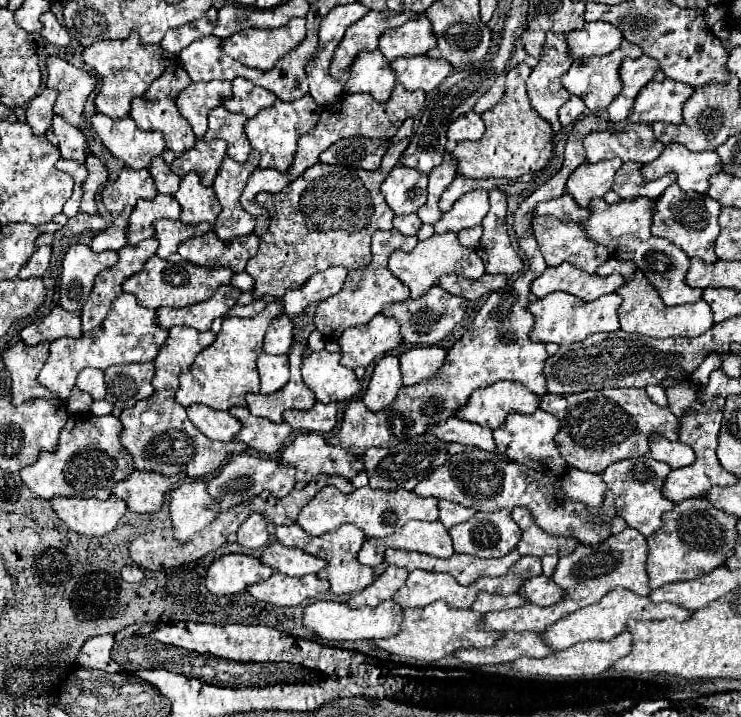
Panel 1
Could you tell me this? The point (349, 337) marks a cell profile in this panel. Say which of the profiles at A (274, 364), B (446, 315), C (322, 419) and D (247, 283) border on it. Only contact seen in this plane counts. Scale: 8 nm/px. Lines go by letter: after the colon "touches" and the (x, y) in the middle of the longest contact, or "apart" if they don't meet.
A: apart
B: touches (397, 325)
C: apart
D: apart

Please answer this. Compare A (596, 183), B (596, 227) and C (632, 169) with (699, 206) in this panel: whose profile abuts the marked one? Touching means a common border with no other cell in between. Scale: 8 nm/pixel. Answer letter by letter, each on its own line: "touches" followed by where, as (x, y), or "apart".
A: apart
B: touches (664, 237)
C: touches (664, 190)

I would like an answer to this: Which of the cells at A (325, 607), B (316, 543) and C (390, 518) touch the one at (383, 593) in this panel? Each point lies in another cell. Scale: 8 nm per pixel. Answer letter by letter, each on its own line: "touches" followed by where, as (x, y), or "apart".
A: touches (365, 605)
B: touches (360, 590)
C: apart

